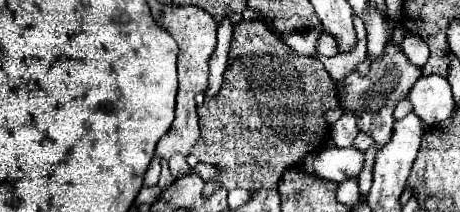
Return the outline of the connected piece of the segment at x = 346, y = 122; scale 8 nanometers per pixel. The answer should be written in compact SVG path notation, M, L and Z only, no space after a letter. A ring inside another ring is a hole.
M351 113L341 115L339 121L330 126L330 137L338 147L351 147L357 133L359 133L359 129L357 129L355 117Z

